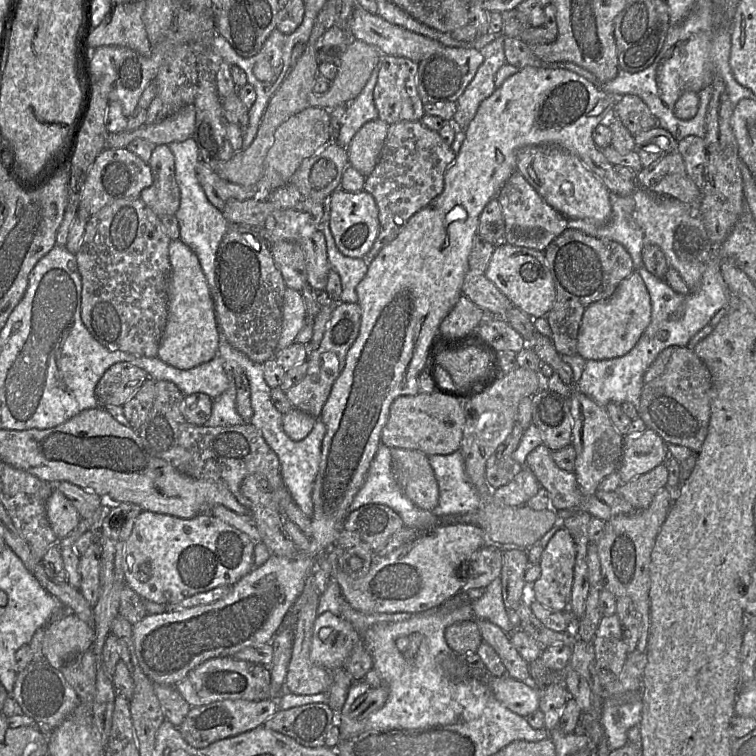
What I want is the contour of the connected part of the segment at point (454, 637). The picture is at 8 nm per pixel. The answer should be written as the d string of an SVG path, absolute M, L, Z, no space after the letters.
M475 620L456 622L445 630L448 646L458 655L475 653L483 642Z

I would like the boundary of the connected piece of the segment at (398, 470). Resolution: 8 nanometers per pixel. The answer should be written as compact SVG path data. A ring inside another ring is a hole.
M391 448L392 473L406 497L418 508L432 511L439 501L439 487L428 456L416 450Z

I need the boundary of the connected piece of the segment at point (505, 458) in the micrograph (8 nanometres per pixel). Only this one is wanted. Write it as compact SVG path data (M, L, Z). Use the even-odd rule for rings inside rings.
M518 422L505 441L498 446L486 463L486 481L492 490L508 484L521 472L524 465L513 460L512 455L517 449L524 430Z

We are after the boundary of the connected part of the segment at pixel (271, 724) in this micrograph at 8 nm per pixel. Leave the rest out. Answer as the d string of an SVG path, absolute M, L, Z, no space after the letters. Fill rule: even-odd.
M309 703L278 710L262 725L293 738L303 746L314 748L325 744L325 736L336 722L336 713L328 704Z

